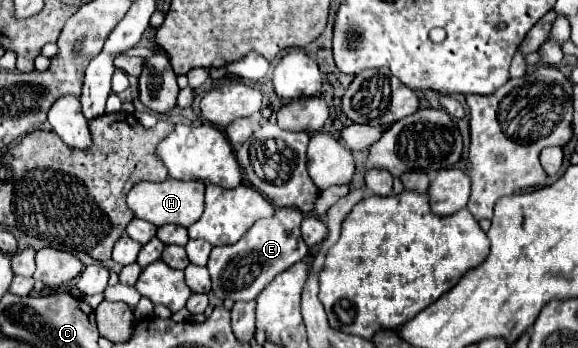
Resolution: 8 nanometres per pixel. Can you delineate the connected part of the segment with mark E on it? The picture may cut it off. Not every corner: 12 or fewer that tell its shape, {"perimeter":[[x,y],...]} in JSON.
{"perimeter":[[295,208],[211,250],[211,292],[249,302],[301,262]]}

